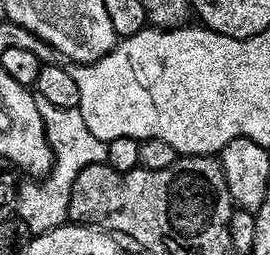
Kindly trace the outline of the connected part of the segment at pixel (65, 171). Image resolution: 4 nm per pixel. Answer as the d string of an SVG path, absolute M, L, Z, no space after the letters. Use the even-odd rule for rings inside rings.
M40 96L35 97L35 102L55 156L55 168L42 180L31 179L28 180L28 185L27 182L20 184L17 217L31 228L32 234L38 235L51 233L68 224L69 199L73 195L73 183L77 175L85 171L85 167L102 165L106 162L108 142L97 139L97 135L89 131L89 126L85 123L79 108L53 107L53 103L48 103Z

